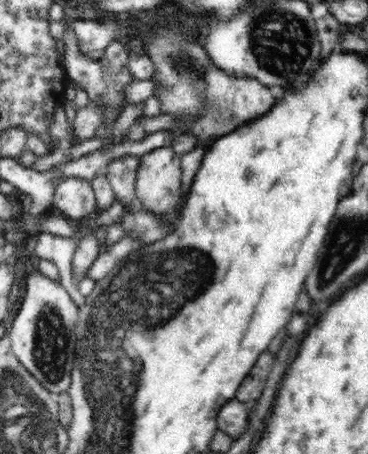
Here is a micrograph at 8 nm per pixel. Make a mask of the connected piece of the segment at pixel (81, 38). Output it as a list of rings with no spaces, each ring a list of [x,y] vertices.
[[[75,18],[72,24],[73,33],[76,36],[78,49],[91,60],[101,60],[106,52],[107,45],[119,38],[122,27],[115,23],[115,28],[103,22],[95,22]]]

